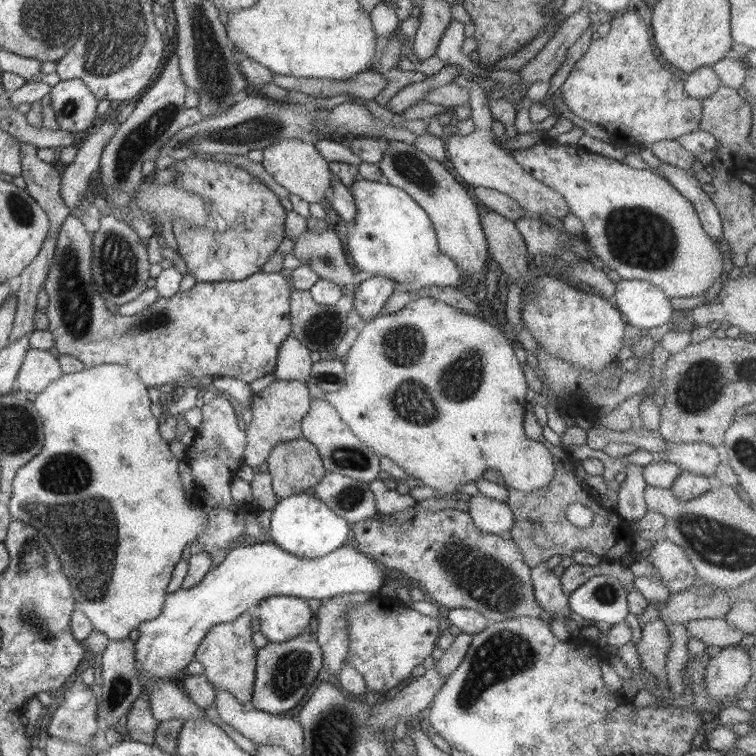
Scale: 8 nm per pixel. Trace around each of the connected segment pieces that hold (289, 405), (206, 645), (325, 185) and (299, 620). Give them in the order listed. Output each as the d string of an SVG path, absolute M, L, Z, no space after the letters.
M275 380L269 386L252 394L251 423L245 427L245 445L242 465L257 467L266 462L270 451L282 441L302 439L301 418L309 410L310 395L305 383L291 380Z
M245 611L231 622L213 625L194 654L194 660L203 665L203 674L212 686L215 689L229 691L239 703L251 701L253 690L257 648L252 642L253 632L249 626L251 617L252 613Z
M300 138L285 139L262 150L261 166L289 194L301 197L308 204L319 203L331 190L329 162L319 156L315 145Z
M283 595L261 600L252 612L259 621L259 632L273 644L301 635L311 620L311 610L305 602L306 599Z

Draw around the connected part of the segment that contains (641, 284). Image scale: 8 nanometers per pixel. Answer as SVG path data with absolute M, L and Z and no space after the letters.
M623 280L615 285L616 309L626 324L636 328L653 328L665 324L674 312L665 292L642 280Z

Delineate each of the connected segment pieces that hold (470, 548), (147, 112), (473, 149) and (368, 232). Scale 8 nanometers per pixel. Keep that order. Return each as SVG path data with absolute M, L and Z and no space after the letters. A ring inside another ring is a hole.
M417 502L414 506L389 515L375 513L360 525L352 526L357 549L377 562L382 569L398 570L419 583L428 600L448 609L464 608L478 612L487 622L499 622L521 616L539 618L542 608L537 604L526 566L517 545L506 535L482 532L473 524L468 512L445 509L427 512Z
M173 54L162 66L151 86L134 106L132 112L124 122L121 122L115 134L109 138L105 148L101 151L99 161L100 182L108 202L110 211L115 213L125 224L129 224L139 239L148 240L154 235L153 228L129 204L131 194L142 180L141 164L147 160L155 160L159 148L167 138L171 138L181 127L192 125L201 120L199 112L188 111L184 106L186 92L183 79L178 67L178 58Z
M467 84L468 105L470 107L470 118L473 122L473 131L467 135L454 134L449 137L445 144L439 137L430 134L427 130L423 135L417 135L413 142L415 149L423 152L429 158L441 163L445 157L453 166L453 171L461 180L465 180L468 185L482 185L485 188L496 189L497 192L503 192L515 200L521 208L524 208L526 214L545 214L551 218L562 219L569 212L567 203L553 189L545 184L535 180L527 172L523 171L511 152L498 146L495 143L495 136L491 133L492 118L489 114L488 100L484 90L478 84ZM446 149L446 156L445 156Z
M358 179L350 185L350 193L357 208L355 219L351 222L351 232L347 232L347 252L363 276L383 276L405 288L409 294L425 286L455 286L460 270L457 265L438 249L436 233L425 211L400 188L387 182L373 182Z

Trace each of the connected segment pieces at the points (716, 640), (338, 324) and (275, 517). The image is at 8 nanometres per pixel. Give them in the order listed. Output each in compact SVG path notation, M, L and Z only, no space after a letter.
M705 618L683 623L689 632L689 638L697 638L706 646L719 646L721 649L726 646L738 646L743 638L743 631L730 627L726 620L720 618Z
M292 290L289 294L289 326L293 335L303 346L311 352L319 352L321 349L332 351L339 340L343 338L345 330L352 326L350 315L352 300L347 295L341 295L333 306L317 304L309 294L309 291Z
M305 493L277 500L270 512L270 542L275 543L281 550L304 559L325 556L341 547L346 542L347 530L350 529L350 525L329 510L323 502Z

